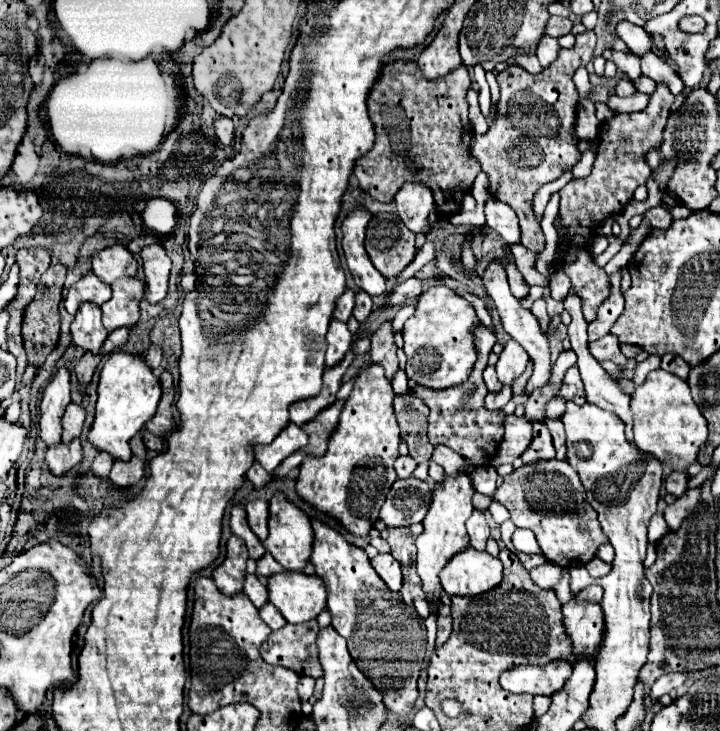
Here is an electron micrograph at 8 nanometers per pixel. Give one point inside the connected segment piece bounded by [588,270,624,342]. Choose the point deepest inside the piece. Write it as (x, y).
(610, 309)

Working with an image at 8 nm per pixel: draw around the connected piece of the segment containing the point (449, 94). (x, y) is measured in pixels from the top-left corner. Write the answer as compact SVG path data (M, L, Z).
M394 60L382 66L378 80L374 82L368 94L368 114L376 128L376 142L370 152L360 156L354 164L354 176L374 200L392 202L396 192L404 182L424 182L432 190L446 190L464 184L464 192L472 188L476 174L480 172L480 164L476 158L470 156L470 140L472 140L472 126L468 120L468 102L466 92L470 88L468 68L460 64L456 70L444 76L444 86L436 86L438 82L430 82L422 76L416 62L410 60Z

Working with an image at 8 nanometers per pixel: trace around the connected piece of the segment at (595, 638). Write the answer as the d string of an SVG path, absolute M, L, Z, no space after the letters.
M570 600L568 604L562 606L562 614L566 634L572 640L572 658L578 656L594 658L606 632L602 606L576 604L576 600Z

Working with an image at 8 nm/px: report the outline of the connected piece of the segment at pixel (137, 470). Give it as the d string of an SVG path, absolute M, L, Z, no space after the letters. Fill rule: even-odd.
M134 437L130 440L132 450L132 458L129 462L114 462L112 472L110 472L110 482L116 486L134 486L142 480L144 470L146 470L146 449L142 444L139 444L138 438ZM142 450L144 454L142 454Z

